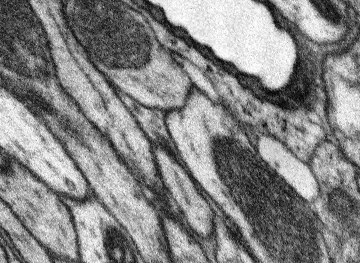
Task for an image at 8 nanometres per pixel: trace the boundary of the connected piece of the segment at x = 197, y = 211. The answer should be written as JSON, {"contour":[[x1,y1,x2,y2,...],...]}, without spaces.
{"contour":[[154,145,158,175,162,178,164,190,170,195,177,212,182,213,183,221,194,233,207,238,212,233,212,211,206,199,198,193,194,179,176,163,176,158,170,155,162,145]]}

